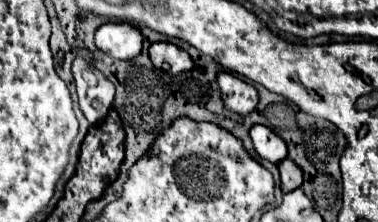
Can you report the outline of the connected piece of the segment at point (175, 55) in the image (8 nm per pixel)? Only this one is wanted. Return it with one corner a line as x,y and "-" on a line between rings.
171,42
151,44
149,58
157,70
163,70
173,76
181,72
189,72
193,68
193,60
189,58
189,54

